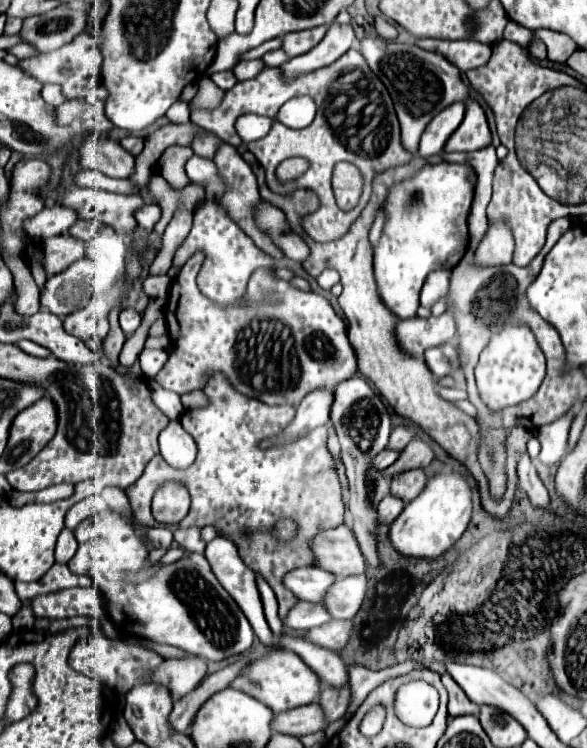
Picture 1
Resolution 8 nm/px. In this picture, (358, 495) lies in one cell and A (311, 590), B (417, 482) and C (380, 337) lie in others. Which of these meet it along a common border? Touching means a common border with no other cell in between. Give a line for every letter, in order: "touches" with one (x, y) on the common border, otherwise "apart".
A: apart
B: touches (390, 485)
C: touches (374, 387)

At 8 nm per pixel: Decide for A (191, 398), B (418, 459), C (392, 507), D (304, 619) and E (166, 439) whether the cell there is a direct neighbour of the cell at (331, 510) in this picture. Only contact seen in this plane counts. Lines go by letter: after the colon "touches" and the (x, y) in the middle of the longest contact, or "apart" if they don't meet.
A: touches (201, 406)
B: apart
C: apart
D: touches (288, 611)
E: touches (195, 445)

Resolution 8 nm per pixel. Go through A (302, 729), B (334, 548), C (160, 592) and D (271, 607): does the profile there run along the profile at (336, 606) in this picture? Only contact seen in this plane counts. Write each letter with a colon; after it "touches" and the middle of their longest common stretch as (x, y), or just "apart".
A: apart
B: touches (351, 575)
C: apart
D: apart

